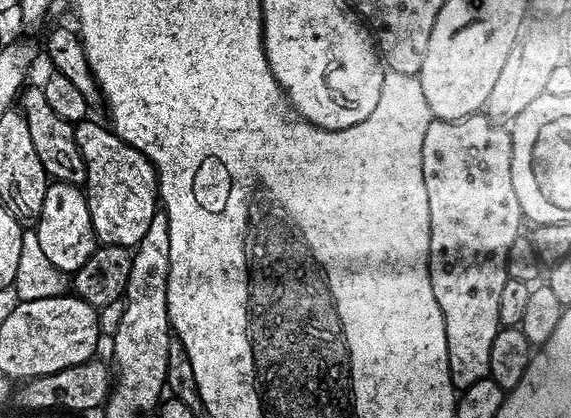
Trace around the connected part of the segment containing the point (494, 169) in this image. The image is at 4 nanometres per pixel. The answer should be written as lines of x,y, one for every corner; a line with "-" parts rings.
485,114
461,116
455,120
435,120
423,127
424,142
420,146
420,170
424,182
424,194
428,202
428,278
432,286
432,298
436,298
436,306
440,306
440,314
444,314
444,338
448,346
448,370
455,389
461,390
472,386
472,382
480,382
490,375
488,370
488,353
492,350
492,338
496,338
498,329
498,289
500,287
500,265
508,249
515,243
514,216
516,205
510,194
510,137
501,123
495,122

